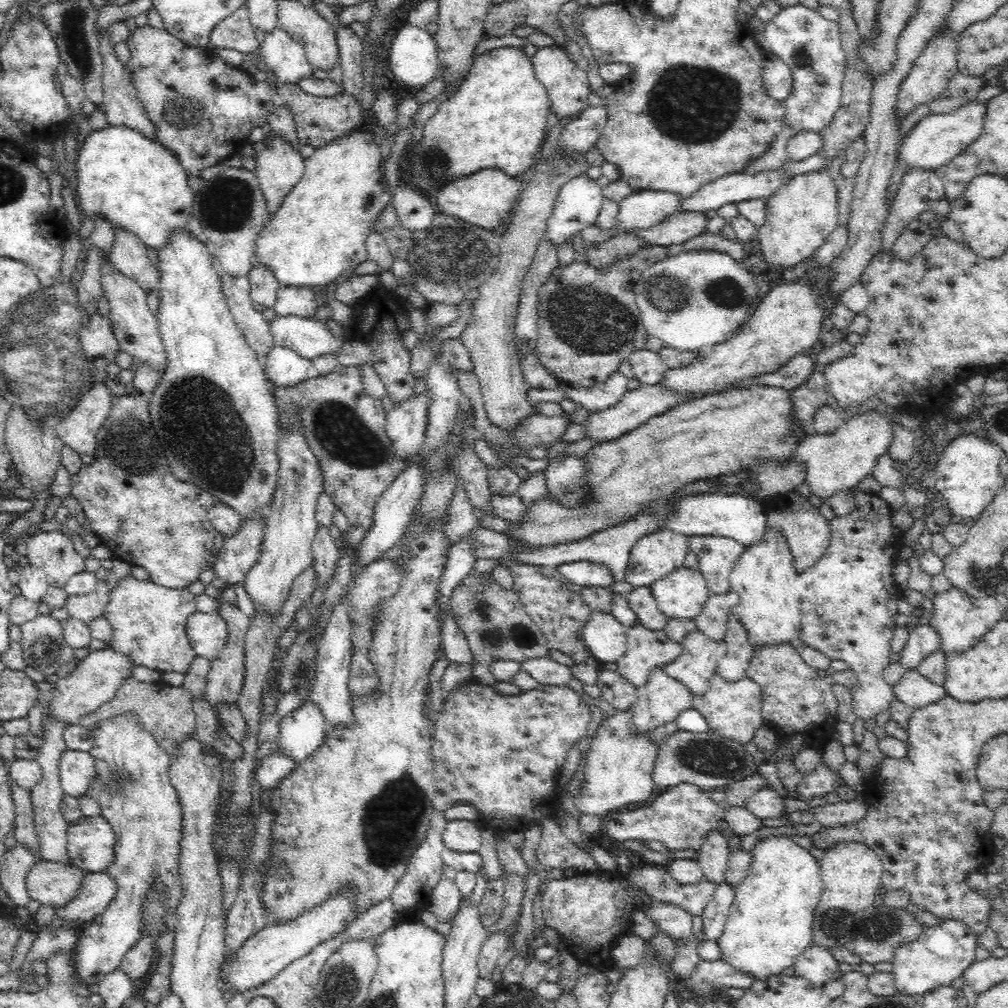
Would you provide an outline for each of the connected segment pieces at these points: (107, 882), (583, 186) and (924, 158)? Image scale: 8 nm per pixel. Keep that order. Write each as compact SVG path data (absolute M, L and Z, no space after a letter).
M86 872L81 890L65 907L55 909L54 919L57 923L95 920L112 902L115 894L116 885L109 874Z
M582 172L580 176L566 181L566 184L563 184L559 189L558 196L556 196L554 208L552 208L551 216L547 220L545 236L553 242L554 246L562 246L562 242L574 238L584 228L594 226L596 218L600 214L604 198L601 187L596 183L596 179L588 177L586 172Z
M981 101L967 102L953 111L950 114L930 113L907 133L899 146L898 158L908 170L936 170L966 150L983 132L986 104Z

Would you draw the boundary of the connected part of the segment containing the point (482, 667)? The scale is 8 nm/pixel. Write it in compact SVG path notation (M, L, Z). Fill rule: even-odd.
M474 569L454 588L449 599L448 617L454 617L462 636L466 638L473 654L471 678L483 685L490 685L489 666L494 660L524 660L548 657L548 643L543 632L526 614L514 590L502 588L490 573L478 573ZM488 575L488 580L481 578Z

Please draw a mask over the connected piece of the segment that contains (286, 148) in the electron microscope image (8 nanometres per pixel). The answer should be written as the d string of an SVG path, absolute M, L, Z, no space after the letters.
M272 133L272 136L268 138L265 135L257 135L257 137L262 138L262 142L265 142L265 149L256 154L254 171L265 196L267 213L272 216L282 204L282 200L286 198L286 194L302 178L305 171L305 159L292 144L289 144L288 140L285 140L284 136Z

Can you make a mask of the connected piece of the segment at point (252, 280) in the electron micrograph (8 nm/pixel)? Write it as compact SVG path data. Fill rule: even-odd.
M258 264L257 267L251 268L247 277L251 299L258 303L260 307L273 307L280 287L278 279L274 278L274 273L268 267Z

